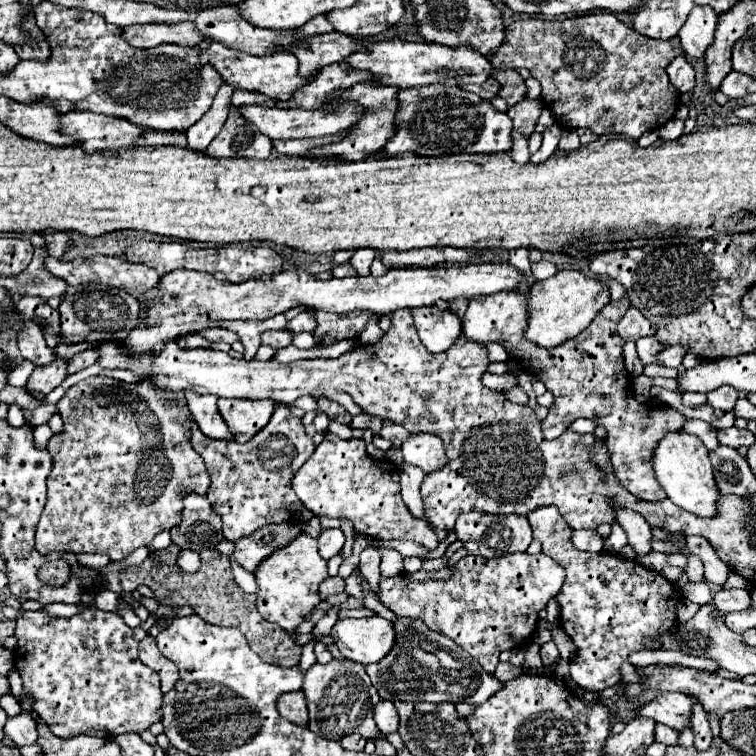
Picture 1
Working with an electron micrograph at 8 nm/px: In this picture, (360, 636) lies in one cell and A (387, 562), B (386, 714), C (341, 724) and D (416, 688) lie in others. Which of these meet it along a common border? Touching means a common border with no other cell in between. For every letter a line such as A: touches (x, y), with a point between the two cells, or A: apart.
A: apart
B: apart
C: touches (355, 661)
D: touches (390, 649)

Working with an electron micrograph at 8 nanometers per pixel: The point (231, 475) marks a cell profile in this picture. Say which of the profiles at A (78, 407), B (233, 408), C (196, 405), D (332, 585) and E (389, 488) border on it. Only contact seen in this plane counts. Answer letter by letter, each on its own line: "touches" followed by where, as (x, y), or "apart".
A: touches (202, 459)
B: touches (260, 429)
C: touches (209, 436)
D: apart
E: touches (293, 488)

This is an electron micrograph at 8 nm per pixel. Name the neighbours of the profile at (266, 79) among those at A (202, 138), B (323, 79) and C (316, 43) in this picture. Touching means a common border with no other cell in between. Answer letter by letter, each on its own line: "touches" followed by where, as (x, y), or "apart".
A: touches (229, 84)
B: touches (293, 92)
C: touches (298, 65)

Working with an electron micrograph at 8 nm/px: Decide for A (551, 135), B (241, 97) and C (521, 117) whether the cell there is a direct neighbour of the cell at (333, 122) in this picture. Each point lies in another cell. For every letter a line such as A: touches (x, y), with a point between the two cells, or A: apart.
A: apart
B: touches (254, 104)
C: apart

